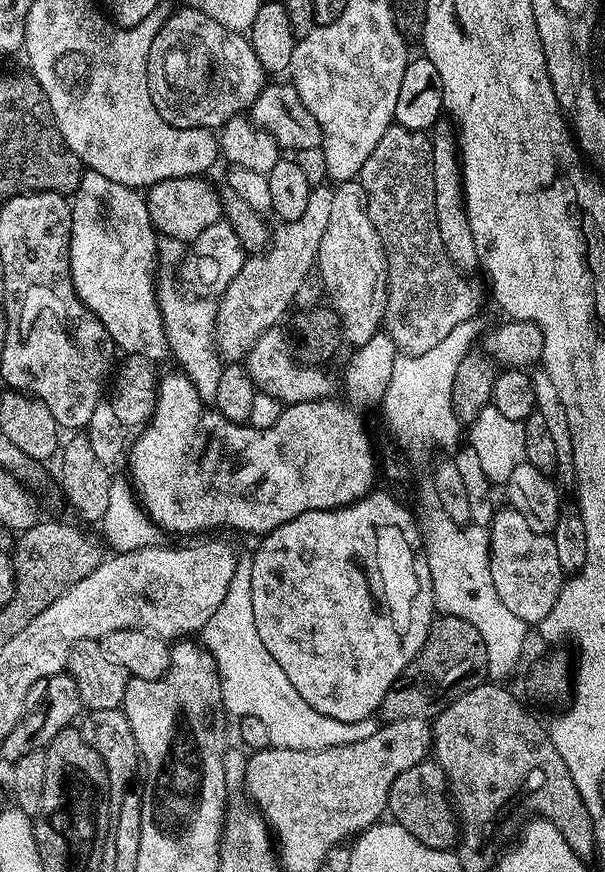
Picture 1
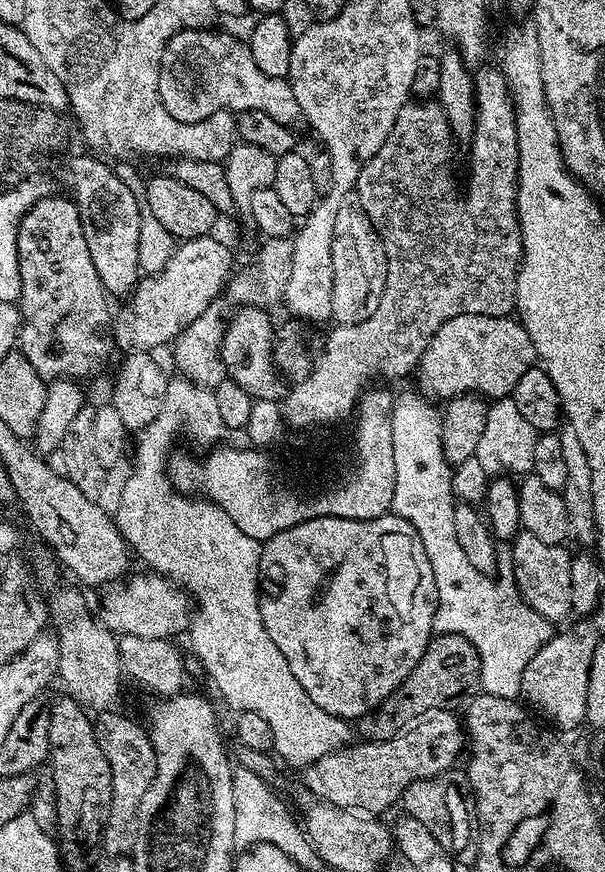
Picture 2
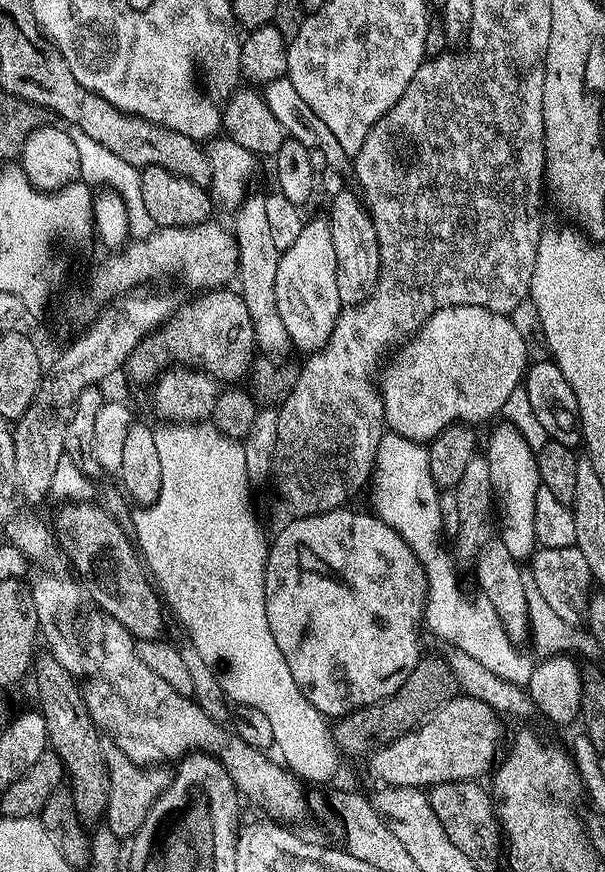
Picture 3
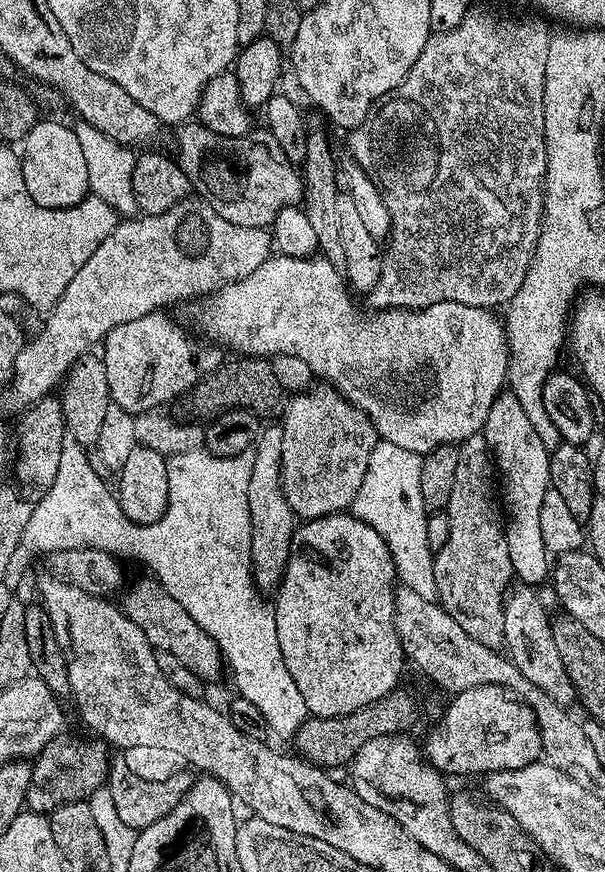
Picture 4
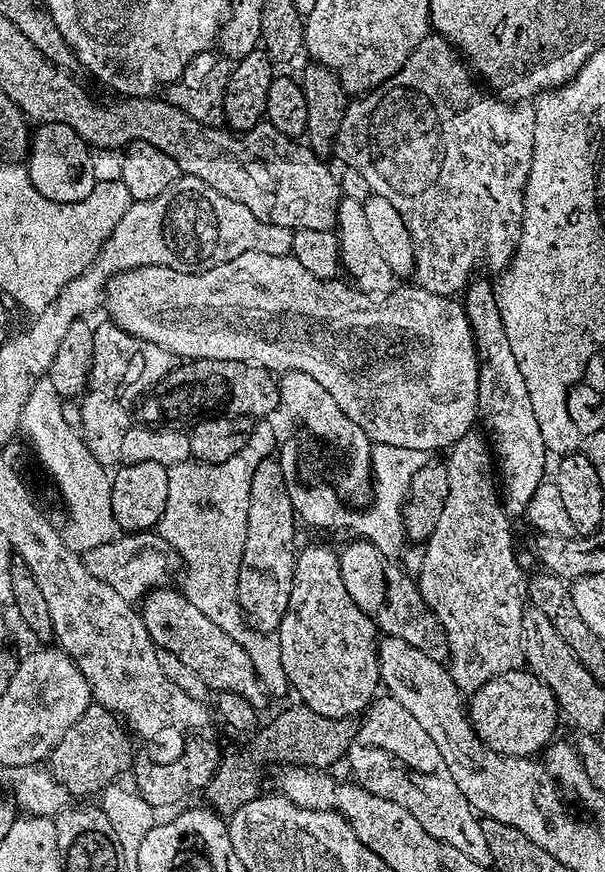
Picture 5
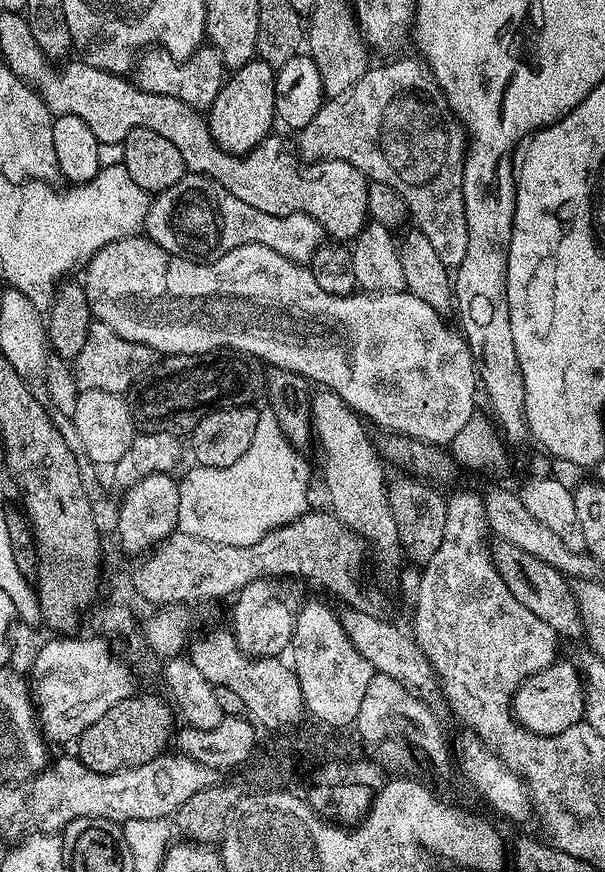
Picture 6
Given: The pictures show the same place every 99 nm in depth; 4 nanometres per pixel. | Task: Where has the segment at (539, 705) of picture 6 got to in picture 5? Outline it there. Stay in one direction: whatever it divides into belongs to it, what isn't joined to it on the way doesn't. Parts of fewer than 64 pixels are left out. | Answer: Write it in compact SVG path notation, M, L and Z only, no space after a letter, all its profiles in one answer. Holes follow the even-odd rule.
M527 670L503 672L490 678L490 682L471 695L466 715L478 738L490 750L502 756L529 758L543 753L553 743L556 723L562 720L560 707L556 704L550 686Z

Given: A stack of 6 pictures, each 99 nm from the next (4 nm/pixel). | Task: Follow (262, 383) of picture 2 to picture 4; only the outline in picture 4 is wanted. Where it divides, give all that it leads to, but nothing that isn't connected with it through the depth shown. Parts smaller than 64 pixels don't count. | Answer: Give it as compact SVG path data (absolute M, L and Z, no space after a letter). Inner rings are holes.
M164 310L151 312L142 318L134 318L134 322L122 322L122 326L114 326L114 330L104 335L102 359L106 366L106 386L110 386L111 403L115 407L133 414L159 409L167 400L174 399L179 392L187 393L203 376L208 376L225 363L226 356L223 356L225 353L221 345L209 342L199 335L191 336L167 314Z

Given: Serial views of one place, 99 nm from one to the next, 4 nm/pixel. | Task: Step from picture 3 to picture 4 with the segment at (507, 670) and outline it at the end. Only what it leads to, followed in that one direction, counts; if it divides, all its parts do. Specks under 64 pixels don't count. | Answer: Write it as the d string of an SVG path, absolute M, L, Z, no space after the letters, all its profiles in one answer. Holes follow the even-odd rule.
M377 439L374 454L370 454L366 478L362 478L358 494L354 494L350 512L382 534L382 542L386 542L390 550L399 583L416 594L422 594L422 598L436 600L436 579L432 573L436 557L427 542L430 512L422 502L423 461L421 453Z

